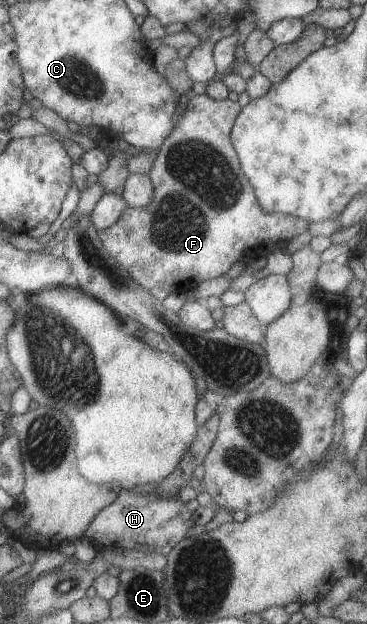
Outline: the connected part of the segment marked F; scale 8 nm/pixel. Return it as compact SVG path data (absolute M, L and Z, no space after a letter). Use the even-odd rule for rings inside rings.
M207 93L192 94L173 132L159 147L153 161L149 176L155 196L150 205L143 208L127 207L118 222L98 231L100 241L113 259L159 300L166 299L171 293L192 290L203 281L226 275L231 265L244 257L250 262L254 258L268 256L277 249L285 250L290 240L306 231L310 224L290 214L266 213L258 205L231 138L235 119L241 109L238 101L229 98L215 100Z

